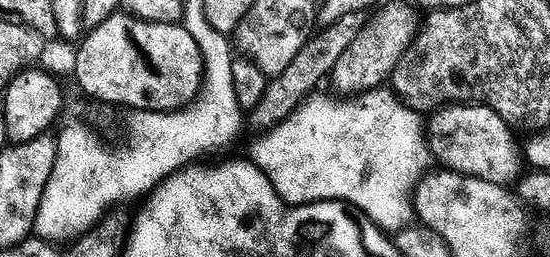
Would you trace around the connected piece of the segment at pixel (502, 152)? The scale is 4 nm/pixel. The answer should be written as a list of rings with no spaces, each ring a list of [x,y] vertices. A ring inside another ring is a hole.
[[[445,106],[430,118],[430,149],[437,163],[441,162],[445,171],[464,174],[467,178],[486,180],[490,184],[515,187],[526,174],[526,154],[512,135],[513,127],[485,106]]]

